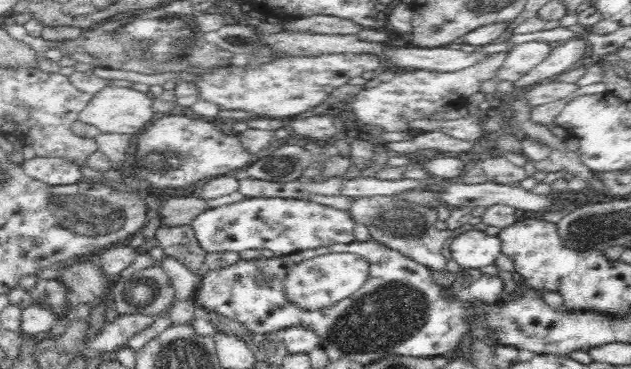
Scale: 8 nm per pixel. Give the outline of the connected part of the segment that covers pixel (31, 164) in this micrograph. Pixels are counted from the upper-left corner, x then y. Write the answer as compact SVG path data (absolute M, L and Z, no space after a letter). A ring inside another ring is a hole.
M35 156L24 160L21 166L29 177L50 186L71 185L85 179L79 165L61 158Z

